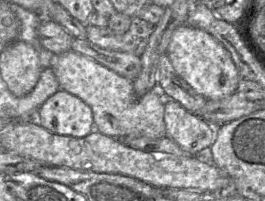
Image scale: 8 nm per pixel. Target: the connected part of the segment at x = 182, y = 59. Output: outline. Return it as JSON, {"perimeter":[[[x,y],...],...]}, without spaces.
{"perimeter":[[[188,24],[178,26],[172,33],[167,56],[176,73],[205,99],[219,100],[237,91],[240,75],[230,53],[203,29]]]}

